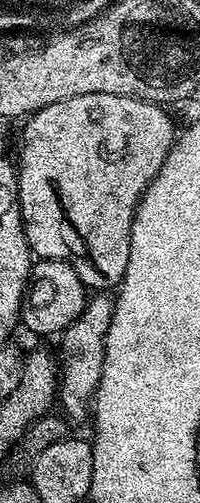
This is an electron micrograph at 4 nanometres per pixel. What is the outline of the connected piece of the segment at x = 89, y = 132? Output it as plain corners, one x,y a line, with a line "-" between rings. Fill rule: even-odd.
80,94
76,98
64,98
64,102
52,102
52,106
44,106
33,113
25,121
22,128
22,145
16,152
16,167
18,169
18,205
22,211
22,225
30,243
30,251
35,257
43,260
63,260
71,264
83,284
90,290
117,289
122,282
122,275
128,270
128,254
130,253
130,231
134,222
134,211
138,209
140,198
146,192
146,187
156,178
164,158
170,152
176,139
176,128
170,121
170,116
161,104
151,104
149,100
138,100
134,96
120,94

